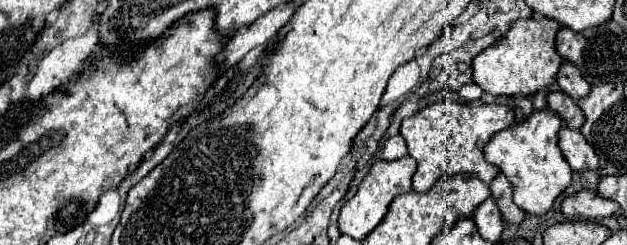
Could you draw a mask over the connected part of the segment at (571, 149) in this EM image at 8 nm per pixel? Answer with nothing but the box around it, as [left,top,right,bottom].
[558,128,598,172]

